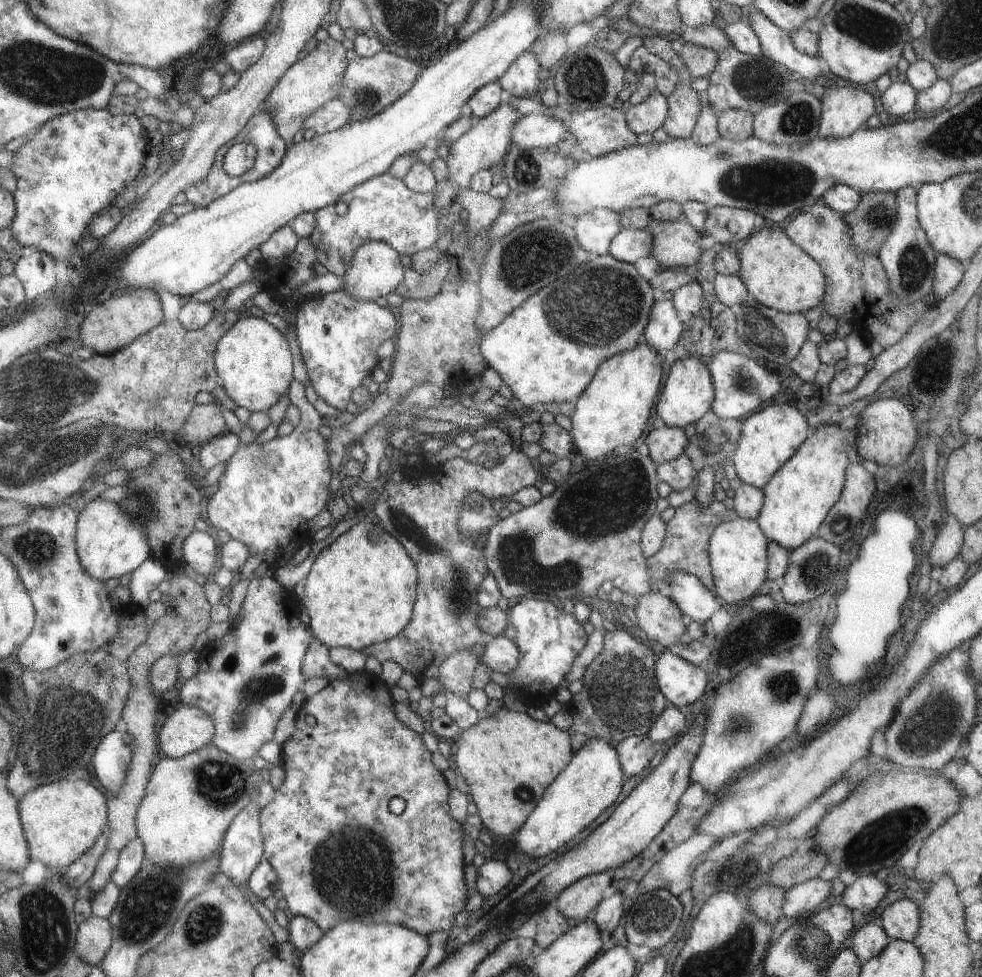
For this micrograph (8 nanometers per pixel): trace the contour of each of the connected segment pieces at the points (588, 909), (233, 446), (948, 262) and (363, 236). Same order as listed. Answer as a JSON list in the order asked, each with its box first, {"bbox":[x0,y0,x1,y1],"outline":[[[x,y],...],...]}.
[{"bbox":[555,872,615,922],"outline":[[[610,872],[592,873],[567,886],[555,900],[555,907],[578,922],[586,921],[594,908],[602,902],[604,890],[615,884]]]},{"bbox":[200,430,242,470],"outline":[[[228,430],[223,436],[220,436],[212,442],[206,444],[200,452],[201,467],[204,470],[212,470],[214,466],[229,462],[229,460],[240,450],[242,446],[240,436],[231,430]]]},{"bbox":[931,254,966,302],"outline":[[[937,254],[935,258],[935,270],[933,288],[931,289],[934,302],[944,300],[950,292],[954,292],[954,288],[958,288],[958,284],[964,278],[966,263],[958,262],[956,258]]]},{"bbox":[311,172,446,277],"outline":[[[386,172],[347,192],[340,202],[318,211],[318,228],[311,238],[323,265],[329,272],[344,277],[362,245],[374,240],[392,244],[402,256],[413,257],[432,248],[446,234],[440,221],[445,210],[436,204],[435,190],[426,194],[414,192],[405,180]]]}]

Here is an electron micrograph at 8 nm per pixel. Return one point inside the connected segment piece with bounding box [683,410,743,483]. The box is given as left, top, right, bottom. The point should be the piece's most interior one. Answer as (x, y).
(714, 440)

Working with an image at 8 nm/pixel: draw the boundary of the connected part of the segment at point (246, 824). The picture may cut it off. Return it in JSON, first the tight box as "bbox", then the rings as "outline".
{"bbox":[222,798,266,886],"outline":[[[255,798],[244,811],[234,820],[233,826],[230,827],[226,834],[225,843],[223,844],[222,868],[236,884],[249,886],[250,879],[254,876],[256,868],[266,860],[266,838],[262,828],[262,813],[266,806],[262,806]]]}

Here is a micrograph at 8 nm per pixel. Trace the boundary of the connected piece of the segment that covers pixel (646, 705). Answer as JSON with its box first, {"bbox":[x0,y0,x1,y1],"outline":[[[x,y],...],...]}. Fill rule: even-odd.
{"bbox":[568,630,668,754],"outline":[[[626,630],[606,631],[602,652],[590,664],[581,678],[582,690],[571,697],[568,711],[571,713],[573,723],[568,732],[571,736],[572,752],[576,754],[588,740],[599,738],[606,740],[610,746],[616,748],[620,742],[629,736],[646,736],[658,716],[662,714],[668,704],[656,682],[654,664],[657,656],[643,641],[634,637]]]}

